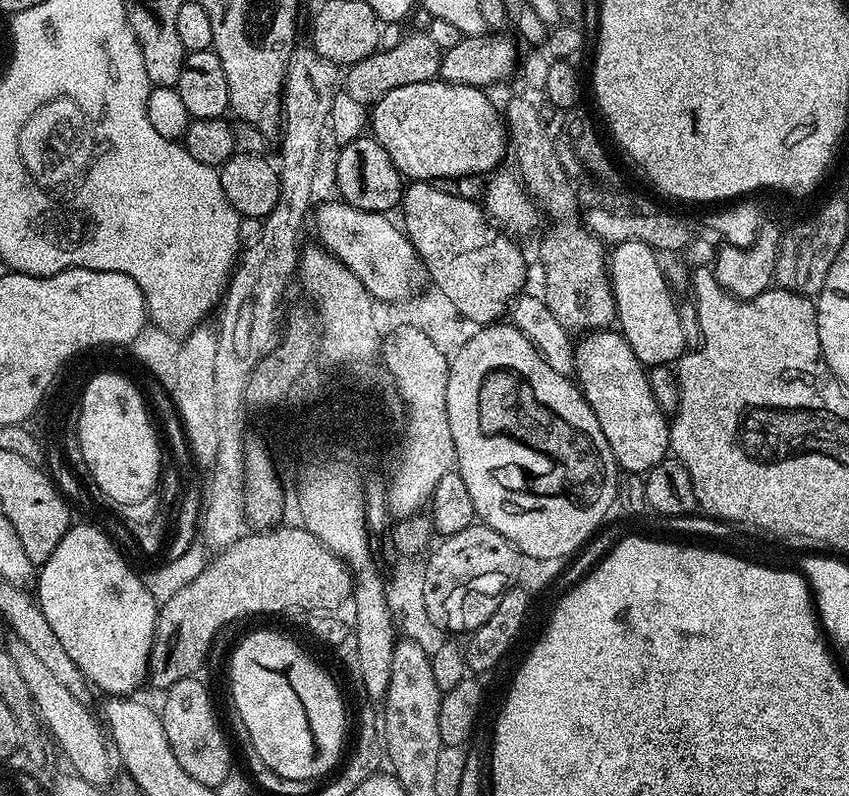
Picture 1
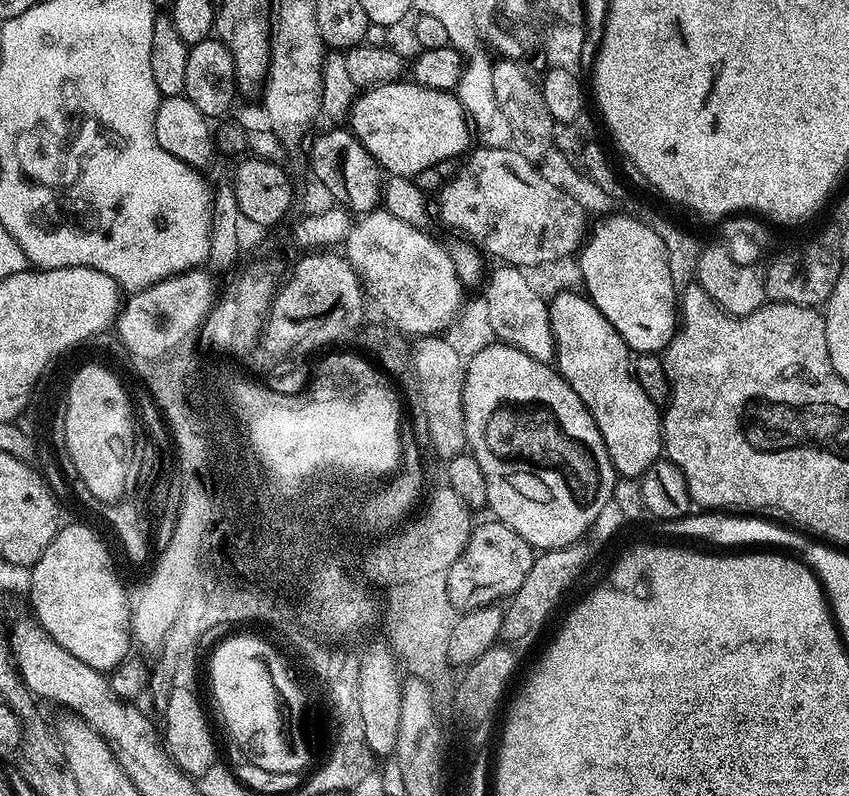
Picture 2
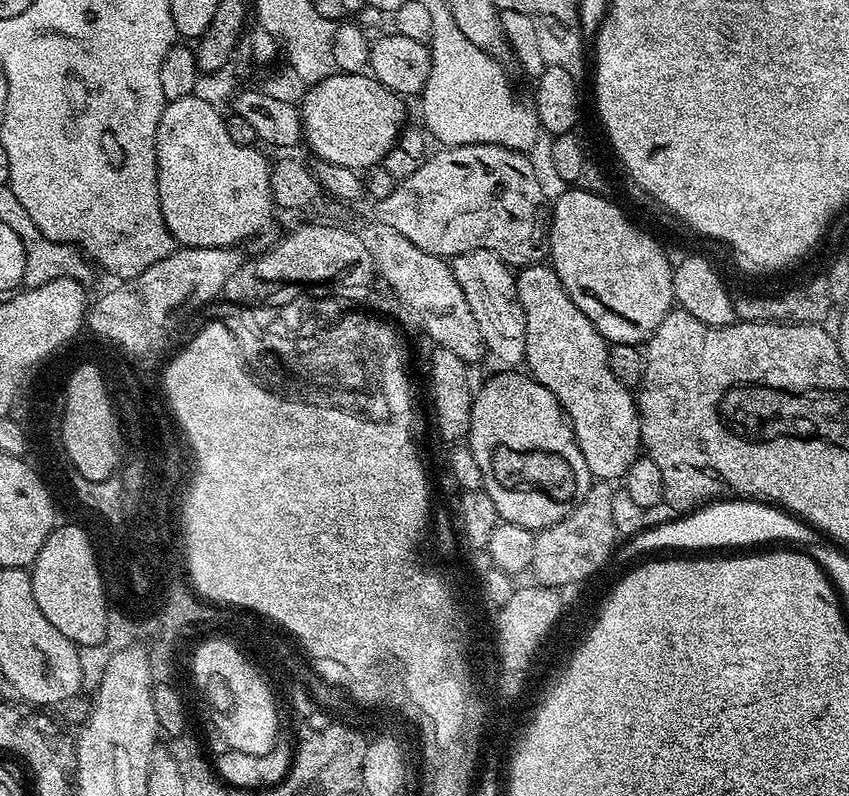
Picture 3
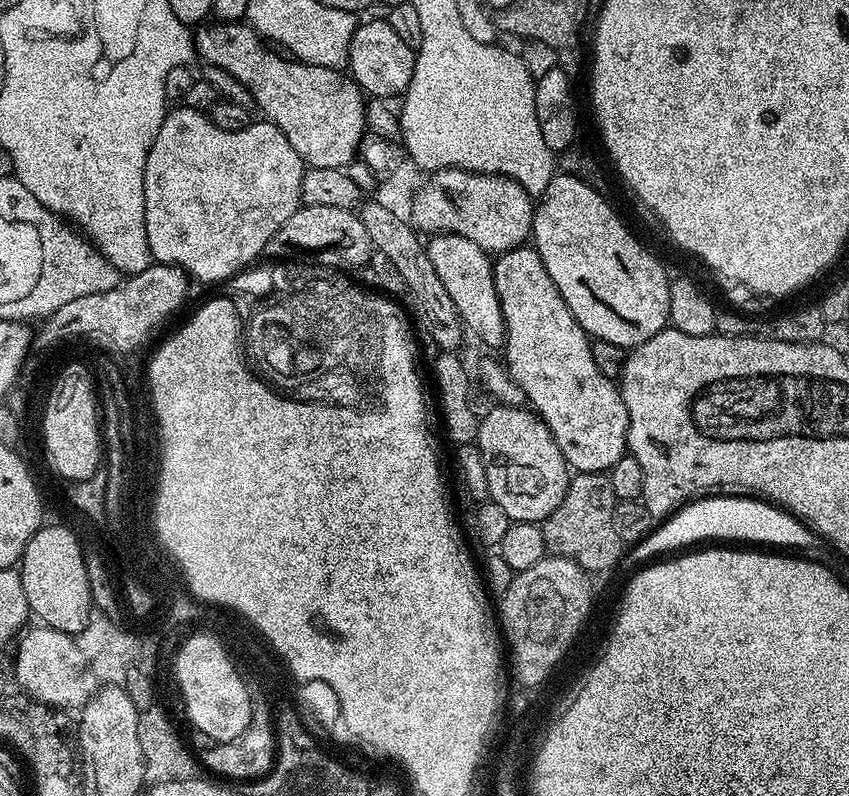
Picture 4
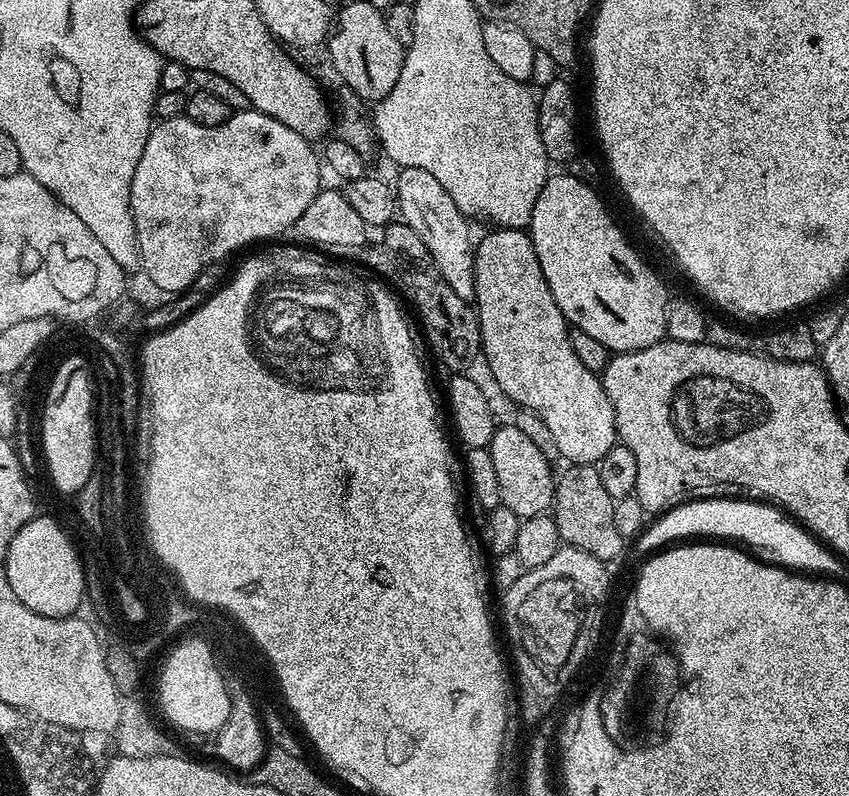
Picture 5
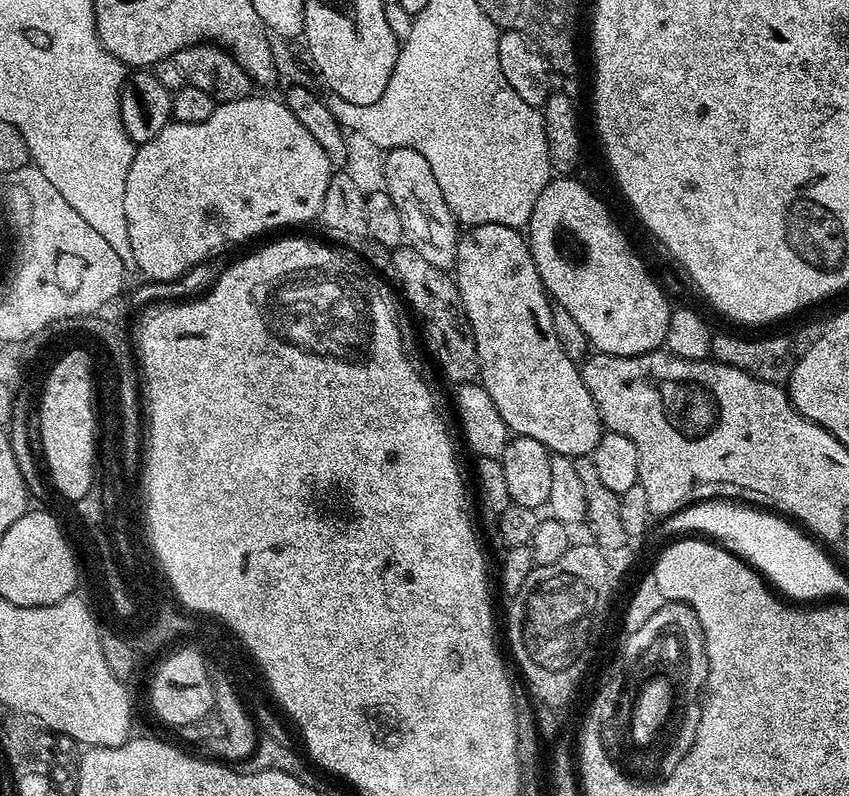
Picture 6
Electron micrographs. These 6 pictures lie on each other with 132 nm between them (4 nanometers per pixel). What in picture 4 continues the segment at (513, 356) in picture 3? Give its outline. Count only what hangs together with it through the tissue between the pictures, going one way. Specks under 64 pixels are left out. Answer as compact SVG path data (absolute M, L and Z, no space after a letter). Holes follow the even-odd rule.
M449 232L433 235L426 247L434 271L438 278L442 278L442 286L446 286L454 306L458 306L465 329L471 335L473 332L482 343L499 349L504 343L504 318L498 290L494 286L493 257L484 252L478 242L470 242L470 238Z

